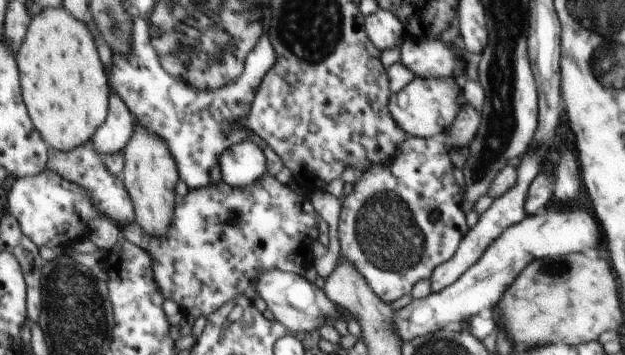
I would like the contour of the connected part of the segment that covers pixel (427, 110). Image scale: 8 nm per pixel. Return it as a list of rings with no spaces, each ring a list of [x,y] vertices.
[[[416,76],[409,84],[393,93],[389,99],[389,110],[394,123],[408,136],[429,138],[448,129],[460,109],[464,106],[463,91],[460,82],[453,78],[419,78]]]

